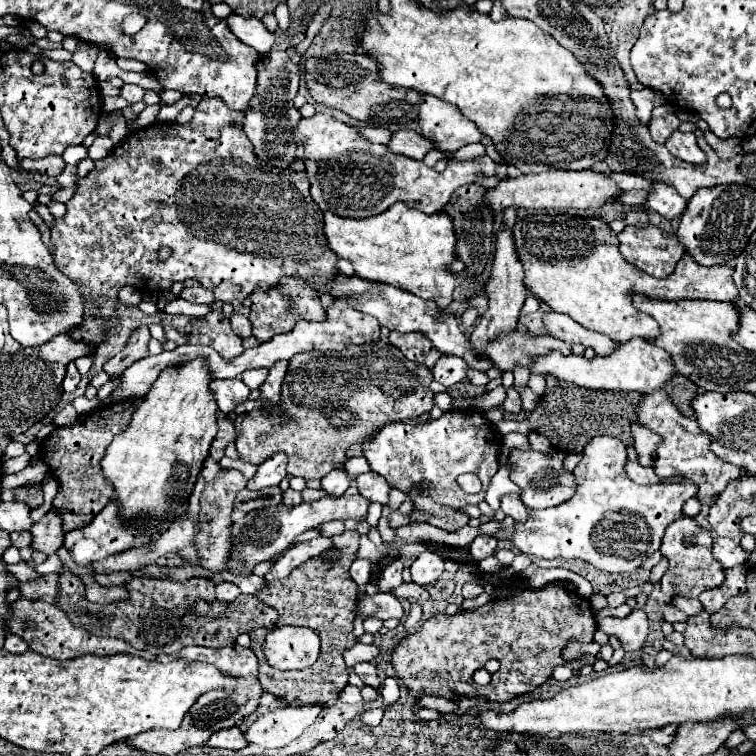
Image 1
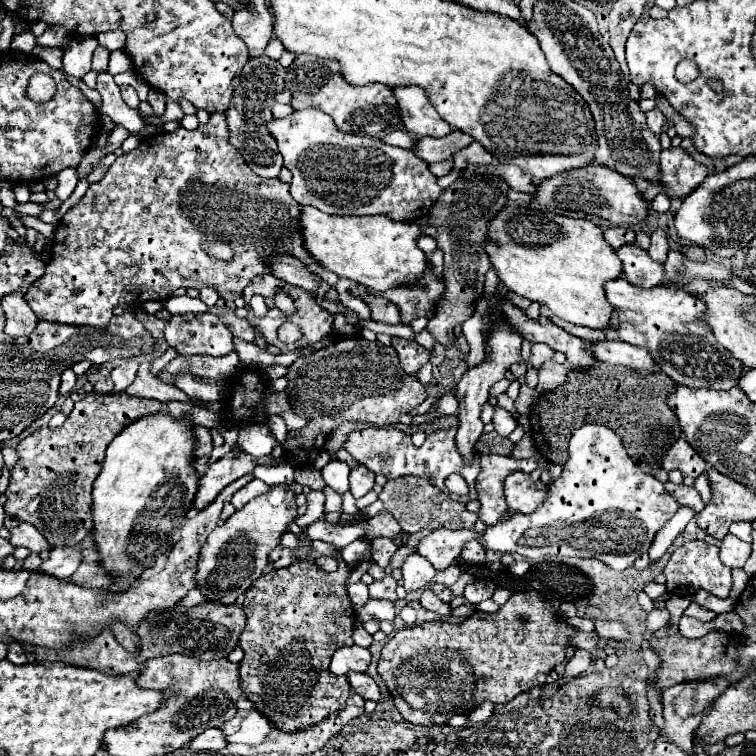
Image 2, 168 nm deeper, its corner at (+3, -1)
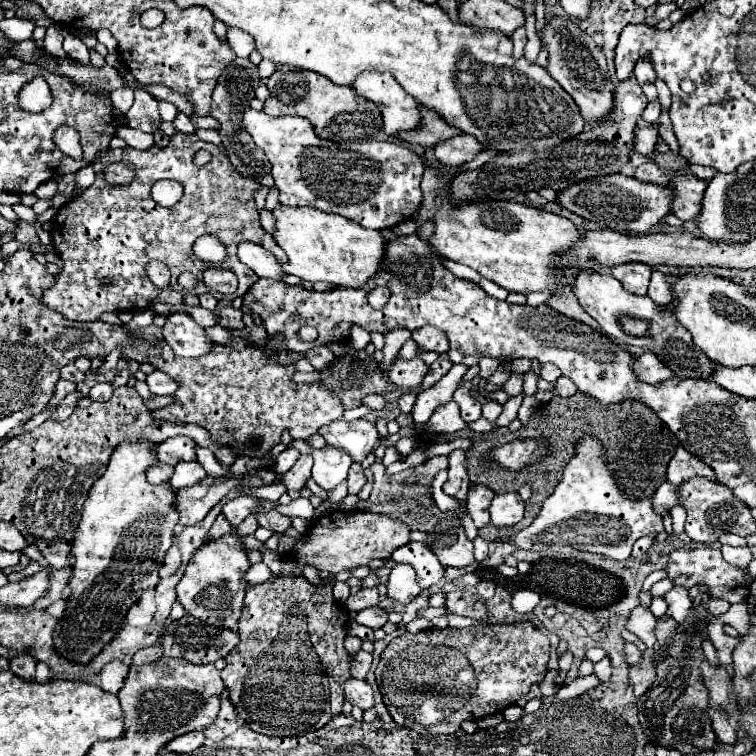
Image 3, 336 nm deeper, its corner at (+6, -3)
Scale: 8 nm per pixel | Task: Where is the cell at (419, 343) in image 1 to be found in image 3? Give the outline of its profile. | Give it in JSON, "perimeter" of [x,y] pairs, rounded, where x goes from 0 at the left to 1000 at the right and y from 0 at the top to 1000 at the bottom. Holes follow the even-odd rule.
{"perimeter":[[[525,471],[515,487],[515,503],[528,513],[552,513],[560,505],[565,489],[567,484],[557,474],[533,476]]]}

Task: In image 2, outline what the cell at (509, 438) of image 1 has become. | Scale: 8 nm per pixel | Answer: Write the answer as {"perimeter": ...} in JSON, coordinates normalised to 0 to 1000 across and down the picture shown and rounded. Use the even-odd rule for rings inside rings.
{"perimeter":[[[656,537],[656,542],[653,542],[651,561],[653,561],[653,569],[656,569],[661,577],[672,577],[672,574],[685,563],[685,558],[680,556],[680,550],[677,550],[672,542],[661,540],[661,537]]]}

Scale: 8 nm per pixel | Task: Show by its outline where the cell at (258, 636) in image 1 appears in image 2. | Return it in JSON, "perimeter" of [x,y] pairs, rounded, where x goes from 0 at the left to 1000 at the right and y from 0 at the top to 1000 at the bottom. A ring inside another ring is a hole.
{"perimeter":[[[447,738],[447,746],[447,754],[434,759],[421,754],[413,741],[397,741],[344,762],[339,772],[328,778],[320,796],[328,823],[315,847],[315,854],[323,862],[317,876],[317,905],[325,923],[339,923],[339,907],[439,907],[439,902],[450,902],[434,881],[447,857],[468,852],[468,804],[458,786],[458,765],[463,751],[452,738]]]}

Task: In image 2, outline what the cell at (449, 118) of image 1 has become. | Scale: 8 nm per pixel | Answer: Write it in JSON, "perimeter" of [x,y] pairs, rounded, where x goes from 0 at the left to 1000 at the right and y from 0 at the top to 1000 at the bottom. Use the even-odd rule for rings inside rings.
{"perimeter":[[[529,114],[519,116],[521,130],[529,143],[532,164],[540,175],[561,183],[561,180],[590,180],[598,175],[593,161],[582,156],[582,151],[571,143],[563,122],[553,114]]]}

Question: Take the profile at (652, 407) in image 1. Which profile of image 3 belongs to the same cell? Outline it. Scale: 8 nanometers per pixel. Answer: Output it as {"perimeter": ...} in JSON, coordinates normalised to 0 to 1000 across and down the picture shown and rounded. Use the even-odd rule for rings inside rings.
{"perimeter":[[[880,636],[872,643],[869,651],[864,653],[864,667],[869,672],[869,680],[877,684],[881,676],[886,676],[890,669],[898,667],[898,643]]]}

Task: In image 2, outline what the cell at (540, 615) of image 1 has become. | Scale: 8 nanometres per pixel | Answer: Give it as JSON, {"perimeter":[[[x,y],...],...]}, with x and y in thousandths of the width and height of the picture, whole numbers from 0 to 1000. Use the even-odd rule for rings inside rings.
{"perimeter":[[[683,783],[656,812],[627,810],[606,825],[577,820],[524,836],[524,841],[505,857],[500,892],[511,902],[521,934],[529,939],[534,952],[556,960],[593,958],[598,947],[619,944],[640,926],[651,931],[669,931],[685,918],[704,913],[706,907],[720,907],[728,886],[746,873],[746,860],[754,854],[751,841],[757,836],[762,833],[751,831],[749,825],[738,825],[735,815],[720,804],[720,794],[712,783]],[[685,812],[693,812],[696,820],[685,820]],[[585,857],[595,857],[595,862],[601,865],[595,881],[545,881],[545,870],[553,862],[577,862]]]}

